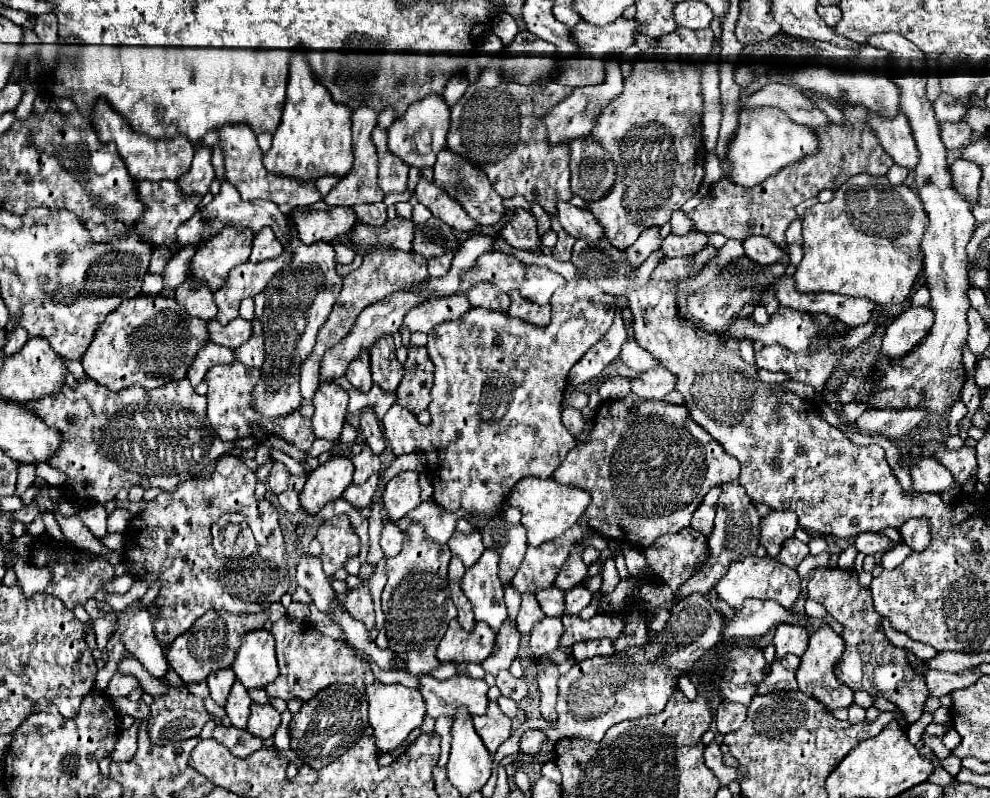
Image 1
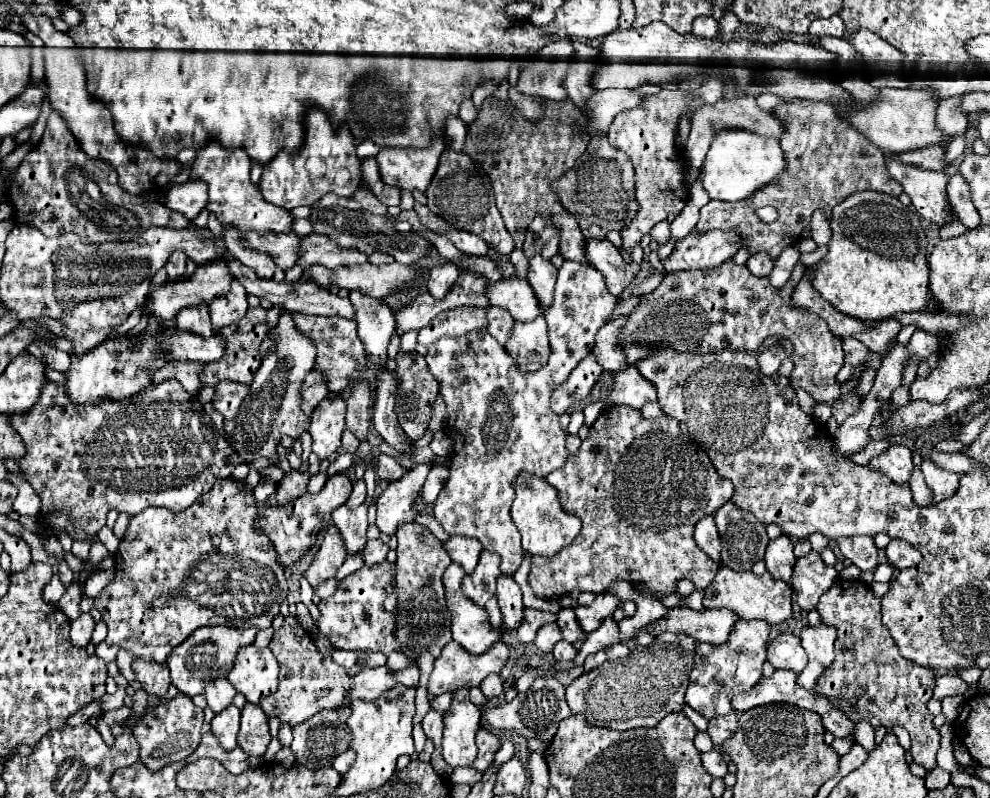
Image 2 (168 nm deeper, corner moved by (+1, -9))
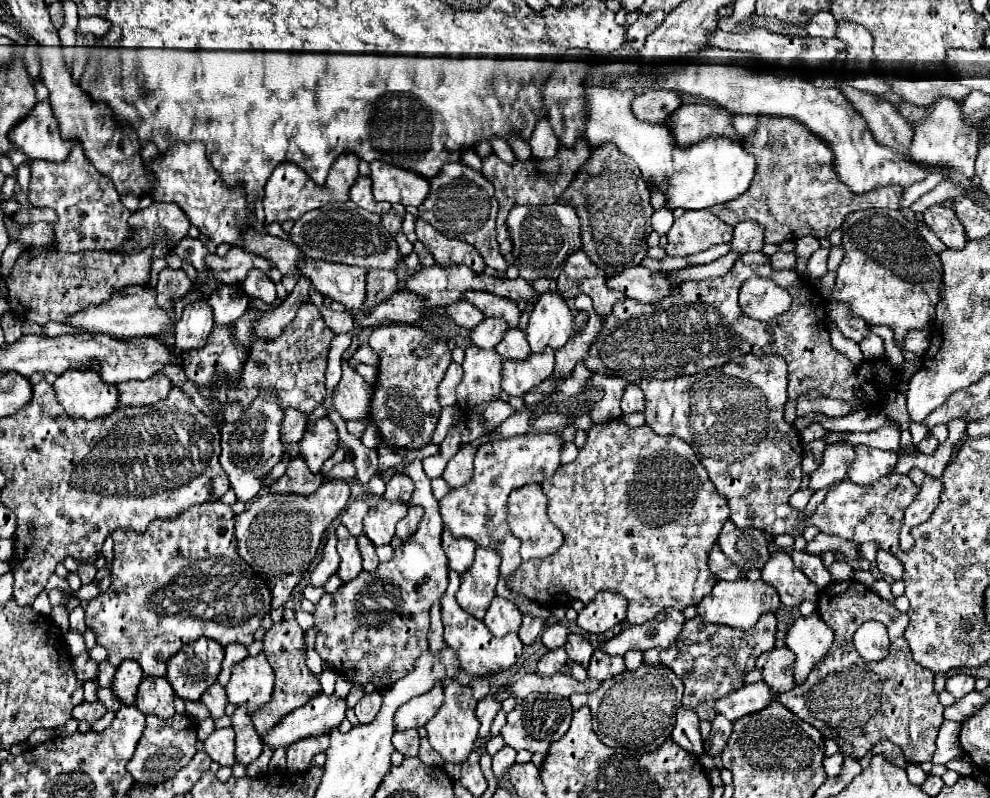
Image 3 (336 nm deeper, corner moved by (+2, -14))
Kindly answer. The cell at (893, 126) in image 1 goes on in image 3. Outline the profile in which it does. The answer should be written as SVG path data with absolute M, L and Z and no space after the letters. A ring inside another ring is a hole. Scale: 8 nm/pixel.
M931 205L923 211L923 219L947 247L957 249L965 245L967 237L953 209L947 209L943 205Z

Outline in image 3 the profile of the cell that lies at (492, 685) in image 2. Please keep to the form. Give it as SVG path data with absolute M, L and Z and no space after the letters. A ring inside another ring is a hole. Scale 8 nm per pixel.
M487 695L485 699L481 699L477 703L477 719L481 721L481 729L479 729L479 737L487 737L489 735L489 727L497 715L497 711L501 709L501 703L497 701L495 695Z

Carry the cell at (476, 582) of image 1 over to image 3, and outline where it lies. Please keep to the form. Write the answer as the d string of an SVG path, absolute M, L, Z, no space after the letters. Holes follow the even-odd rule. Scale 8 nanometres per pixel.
M479 547L473 567L461 575L457 603L477 619L485 617L485 611L489 609L489 603L495 597L495 587L499 581L499 563L501 555Z

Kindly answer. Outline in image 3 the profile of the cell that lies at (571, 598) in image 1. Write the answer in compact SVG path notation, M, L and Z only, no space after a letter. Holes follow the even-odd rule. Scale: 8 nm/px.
M601 591L589 605L585 605L577 615L577 625L587 631L601 635L615 623L625 619L625 597L609 591Z

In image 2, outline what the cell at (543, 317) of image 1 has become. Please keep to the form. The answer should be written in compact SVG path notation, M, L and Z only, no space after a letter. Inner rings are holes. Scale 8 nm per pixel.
M538 316L532 322L516 322L506 350L510 356L514 356L522 372L534 372L540 366L544 366L550 356L544 316Z

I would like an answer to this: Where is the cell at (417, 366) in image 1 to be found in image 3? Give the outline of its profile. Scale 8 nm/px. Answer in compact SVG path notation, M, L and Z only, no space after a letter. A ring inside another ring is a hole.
M379 325L369 345L379 355L379 377L371 399L371 415L379 425L383 439L393 439L403 449L421 449L431 441L441 407L437 403L437 385L447 371L451 351L445 341L427 345L423 337L431 337L413 325Z

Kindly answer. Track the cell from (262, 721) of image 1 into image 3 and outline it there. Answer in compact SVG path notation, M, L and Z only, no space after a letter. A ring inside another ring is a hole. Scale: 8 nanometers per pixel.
M237 707L233 717L233 729L235 729L235 757L237 757L237 763L243 763L243 765L249 765L253 763L259 753L261 753L261 739L253 727L253 721L251 721L251 715L245 711L245 707Z

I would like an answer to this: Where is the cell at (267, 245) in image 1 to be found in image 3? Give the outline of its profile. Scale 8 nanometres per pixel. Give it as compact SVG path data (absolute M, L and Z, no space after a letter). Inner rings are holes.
M249 271L247 279L243 281L243 291L249 297L257 297L265 303L273 303L275 301L275 283L263 273L263 271Z

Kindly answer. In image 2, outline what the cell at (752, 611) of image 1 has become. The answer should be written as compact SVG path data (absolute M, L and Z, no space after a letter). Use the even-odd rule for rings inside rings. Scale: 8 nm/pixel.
M684 606L668 608L666 618L662 622L654 622L654 626L646 628L648 634L664 634L664 632L674 632L674 634L686 634L698 642L708 642L708 644L722 644L726 642L732 626L738 622L738 616L730 610L690 610Z

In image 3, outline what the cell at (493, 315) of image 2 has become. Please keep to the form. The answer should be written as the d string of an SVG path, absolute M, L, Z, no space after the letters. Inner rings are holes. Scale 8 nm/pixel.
M507 329L495 349L503 359L525 359L531 353L527 337L521 329Z

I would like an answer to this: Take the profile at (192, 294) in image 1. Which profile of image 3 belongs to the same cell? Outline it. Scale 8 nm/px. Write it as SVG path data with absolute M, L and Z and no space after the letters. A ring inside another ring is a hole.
M207 301L187 303L181 319L175 325L175 345L181 351L199 349L207 343L207 337L213 329L213 311Z

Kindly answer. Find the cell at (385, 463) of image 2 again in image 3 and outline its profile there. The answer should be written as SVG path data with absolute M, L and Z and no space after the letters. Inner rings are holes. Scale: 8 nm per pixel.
M397 473L387 481L387 489L385 489L385 499L401 499L403 503L409 501L409 495L413 493L413 483L407 475Z

